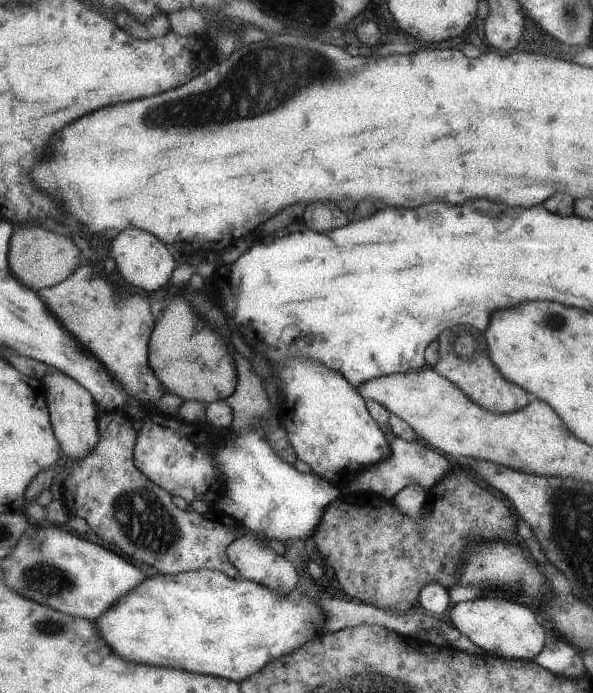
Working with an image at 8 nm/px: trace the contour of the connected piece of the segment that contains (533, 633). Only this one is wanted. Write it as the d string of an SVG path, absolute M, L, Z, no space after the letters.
M481 596L453 606L449 619L454 628L477 646L477 649L494 657L533 661L544 649L543 628L537 624L533 612L525 608L525 604L501 597Z

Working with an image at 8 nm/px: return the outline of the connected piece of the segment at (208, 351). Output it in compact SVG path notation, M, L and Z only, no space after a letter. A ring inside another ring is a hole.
M173 294L171 302L158 314L148 348L148 362L164 386L165 393L175 394L181 401L211 403L226 400L236 391L237 366L233 364L231 346L215 332L191 306L185 294Z

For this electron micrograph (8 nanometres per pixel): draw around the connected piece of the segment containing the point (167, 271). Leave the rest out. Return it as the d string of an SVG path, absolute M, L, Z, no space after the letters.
M123 230L117 234L110 244L110 254L119 274L129 286L137 286L145 292L159 290L161 286L179 272L177 261L172 257L172 250L161 243L159 239L153 238L151 234L143 230Z

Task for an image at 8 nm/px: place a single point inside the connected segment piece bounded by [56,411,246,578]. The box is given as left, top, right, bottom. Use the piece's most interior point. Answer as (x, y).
(120, 505)

